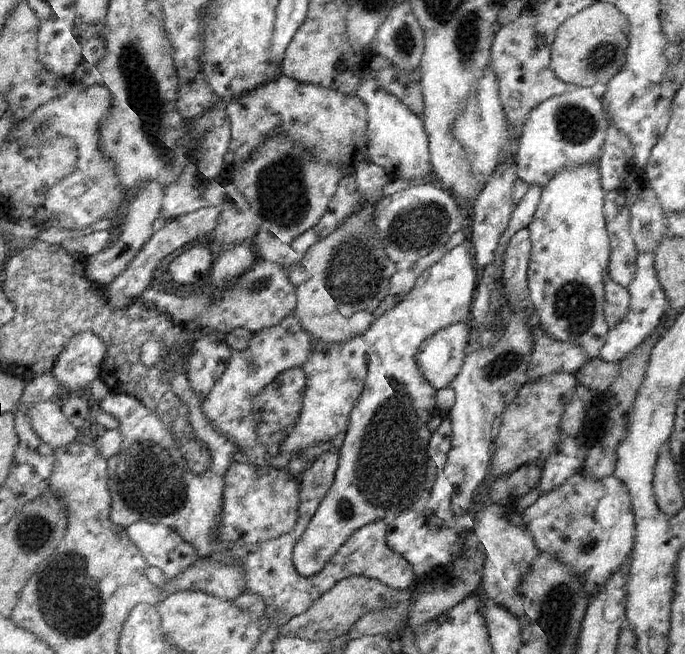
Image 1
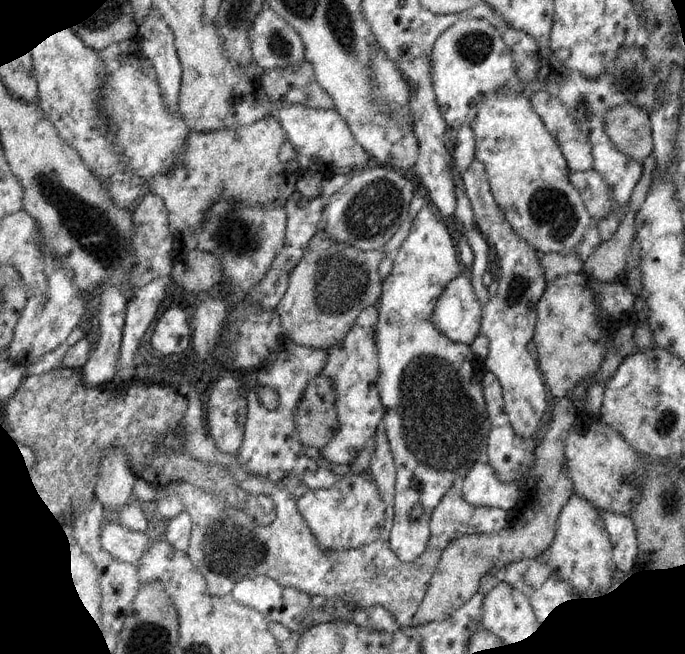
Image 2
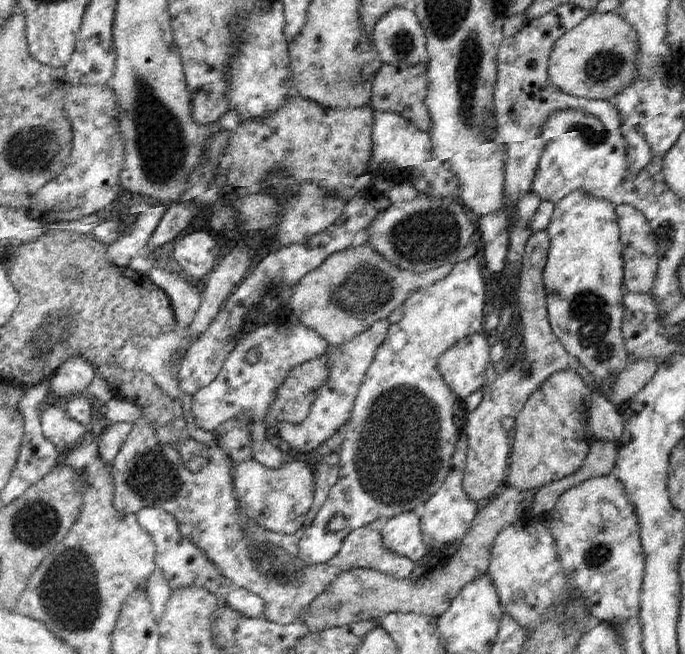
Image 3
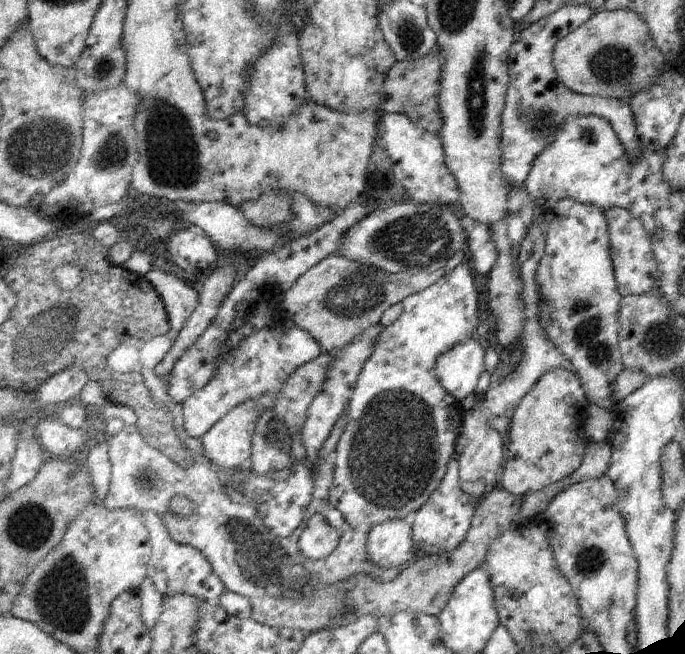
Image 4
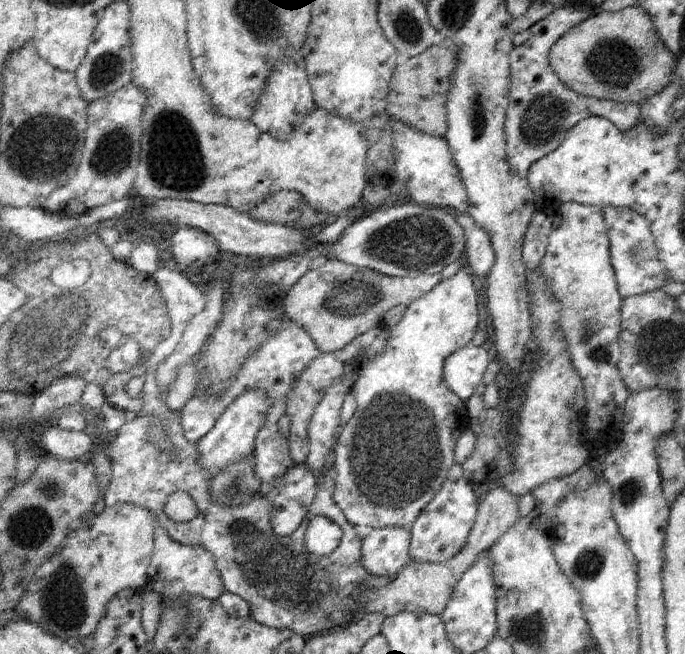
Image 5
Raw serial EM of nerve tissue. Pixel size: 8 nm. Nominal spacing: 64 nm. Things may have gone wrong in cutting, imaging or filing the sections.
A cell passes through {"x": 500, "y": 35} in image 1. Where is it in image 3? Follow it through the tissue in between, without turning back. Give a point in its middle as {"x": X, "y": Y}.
{"x": 526, "y": 98}

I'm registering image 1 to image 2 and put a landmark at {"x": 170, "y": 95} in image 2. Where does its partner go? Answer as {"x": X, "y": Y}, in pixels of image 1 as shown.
{"x": 284, "y": 35}

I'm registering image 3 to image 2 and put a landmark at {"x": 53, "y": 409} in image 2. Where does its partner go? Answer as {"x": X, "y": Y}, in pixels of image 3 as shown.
{"x": 54, "y": 271}

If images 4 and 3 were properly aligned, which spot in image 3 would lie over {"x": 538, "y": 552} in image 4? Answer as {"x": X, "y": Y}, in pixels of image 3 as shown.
{"x": 545, "y": 550}

